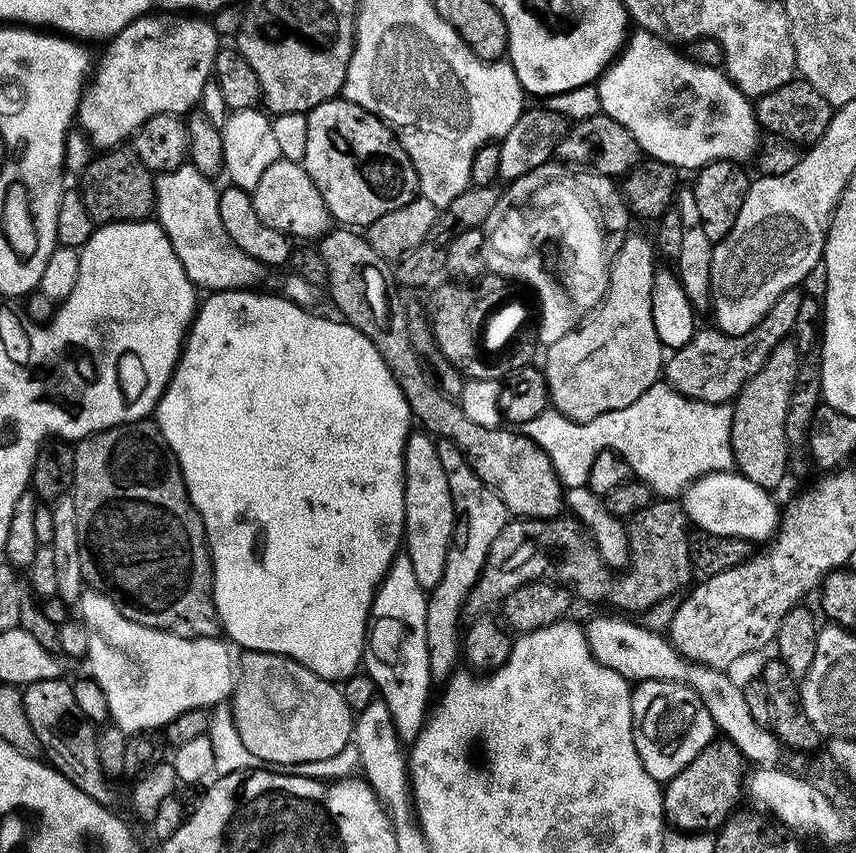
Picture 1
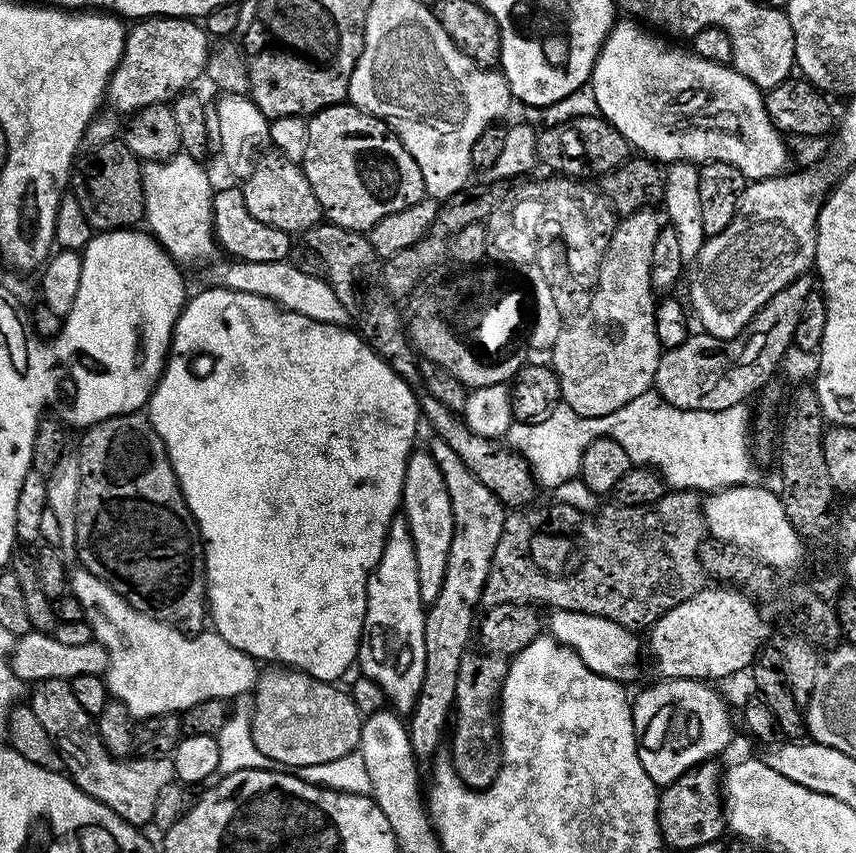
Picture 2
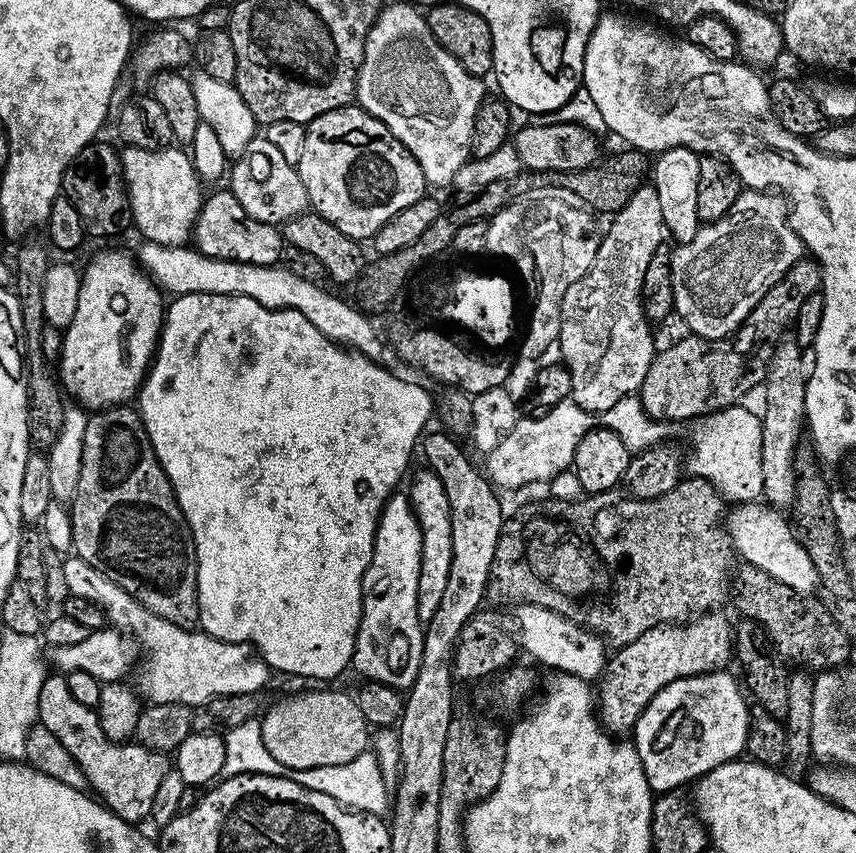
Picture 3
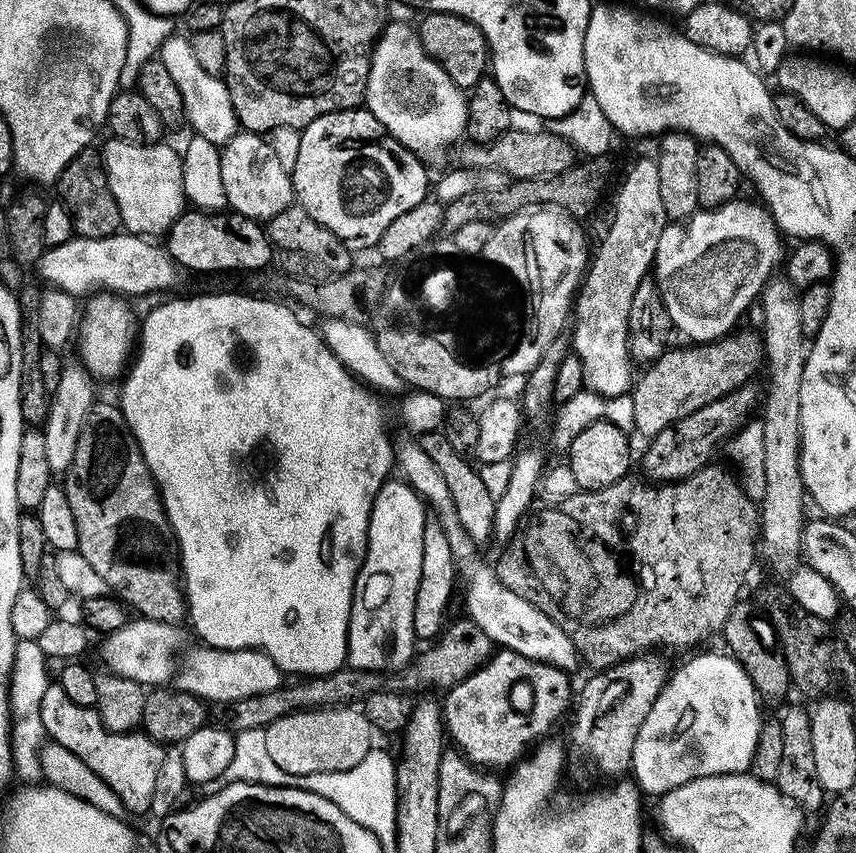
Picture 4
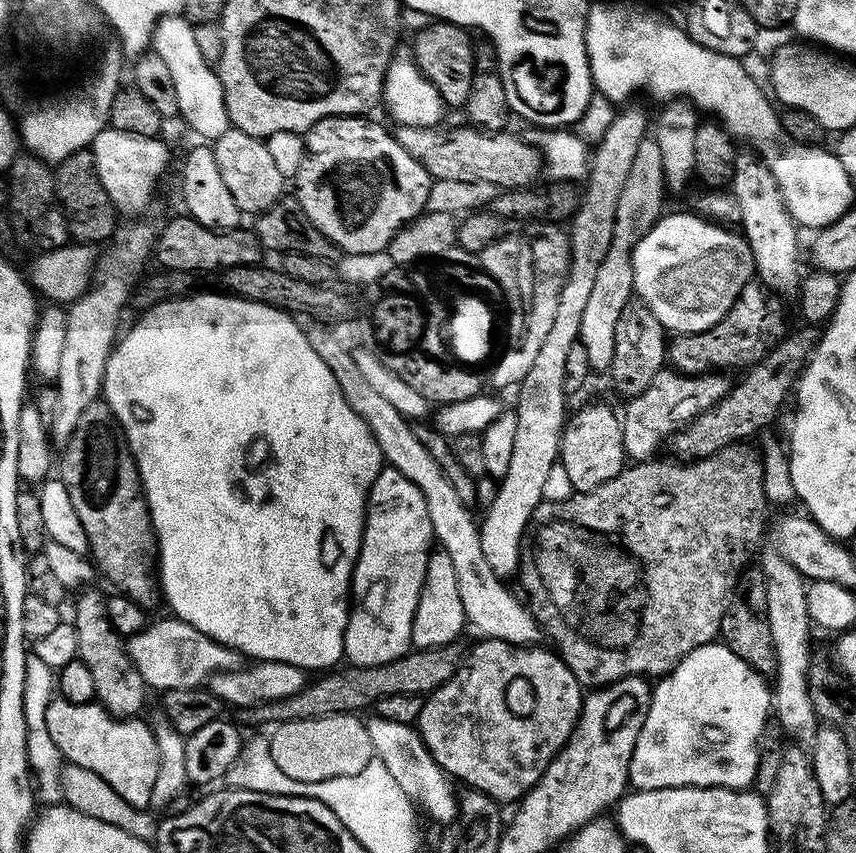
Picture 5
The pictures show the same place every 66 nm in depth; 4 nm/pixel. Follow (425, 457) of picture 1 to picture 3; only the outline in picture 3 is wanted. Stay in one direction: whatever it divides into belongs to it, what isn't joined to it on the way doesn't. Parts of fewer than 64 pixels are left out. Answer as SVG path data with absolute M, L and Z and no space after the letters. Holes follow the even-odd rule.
M423 470L412 480L412 485L406 489L408 501L412 503L414 514L418 518L418 526L422 536L422 554L418 566L418 618L422 622L434 618L446 591L446 582L450 579L450 562L454 562L454 534L452 533L452 515L450 514L450 498L446 498L446 486L442 486L442 478L431 470Z

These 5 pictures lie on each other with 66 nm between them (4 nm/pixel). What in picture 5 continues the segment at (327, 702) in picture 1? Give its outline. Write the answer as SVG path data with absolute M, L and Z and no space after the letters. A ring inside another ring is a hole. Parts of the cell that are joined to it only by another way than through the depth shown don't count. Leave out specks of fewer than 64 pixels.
M356 714L323 716L317 720L291 720L271 733L268 748L282 774L298 778L298 782L322 782L326 778L342 778L358 774L362 766L374 759L367 723Z

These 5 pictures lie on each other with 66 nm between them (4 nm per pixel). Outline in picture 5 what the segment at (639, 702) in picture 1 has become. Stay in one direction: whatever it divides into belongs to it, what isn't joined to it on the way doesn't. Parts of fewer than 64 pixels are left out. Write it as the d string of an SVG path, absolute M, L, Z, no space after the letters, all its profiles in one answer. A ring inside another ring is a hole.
M723 642L704 644L694 649L672 672L665 675L652 689L652 701L646 714L646 722L636 739L634 754L630 762L628 779L633 789L654 790L655 788L734 788L748 790L753 787L756 767L760 757L760 737L764 734L764 725L770 720L770 684L763 675L751 668L737 654L732 653Z

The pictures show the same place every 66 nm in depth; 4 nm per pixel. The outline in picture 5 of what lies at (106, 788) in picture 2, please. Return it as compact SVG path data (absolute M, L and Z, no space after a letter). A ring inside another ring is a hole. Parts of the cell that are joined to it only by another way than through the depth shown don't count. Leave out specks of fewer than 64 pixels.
M53 698L50 702L50 706L46 706L46 730L50 730L50 738L54 738L54 746L58 746L61 757L69 764L77 764L78 766L86 766L86 770L90 770L94 774L98 774L98 778L102 778L107 784L113 788L117 794L122 798L126 798L126 802L130 802L130 806L135 808L148 808L150 802L150 793L154 790L154 782L158 778L158 742L156 741L156 735L152 733L151 723L143 722L140 718L133 719L116 719L99 702L93 702L90 704L75 704L69 700L61 700L59 698Z

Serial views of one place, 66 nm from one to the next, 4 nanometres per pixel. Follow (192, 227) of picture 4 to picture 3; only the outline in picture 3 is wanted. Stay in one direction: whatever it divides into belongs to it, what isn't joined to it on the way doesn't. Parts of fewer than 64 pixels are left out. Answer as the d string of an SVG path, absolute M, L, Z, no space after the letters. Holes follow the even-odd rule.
M230 190L216 192L203 197L196 226L192 229L194 248L210 259L224 259L230 262L253 263L254 266L270 267L284 260L286 241L277 225L258 222L242 210L242 202L234 198Z

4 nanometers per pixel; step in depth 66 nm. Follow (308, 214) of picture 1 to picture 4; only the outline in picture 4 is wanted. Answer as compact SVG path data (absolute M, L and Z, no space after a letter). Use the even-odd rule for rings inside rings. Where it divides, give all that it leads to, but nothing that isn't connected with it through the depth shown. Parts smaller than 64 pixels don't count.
M237 131L236 137L223 145L220 156L227 207L233 208L236 216L267 222L274 218L274 214L282 214L282 210L293 207L291 171L278 162L274 150L270 150L261 133Z

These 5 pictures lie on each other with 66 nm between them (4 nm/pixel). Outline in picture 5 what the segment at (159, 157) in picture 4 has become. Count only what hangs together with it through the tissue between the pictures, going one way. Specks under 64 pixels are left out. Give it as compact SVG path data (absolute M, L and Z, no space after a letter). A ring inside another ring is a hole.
M111 126L101 130L90 145L94 166L102 182L102 190L110 194L117 213L136 216L148 208L156 192L156 179L168 168L168 148L163 139L142 134L126 134Z

